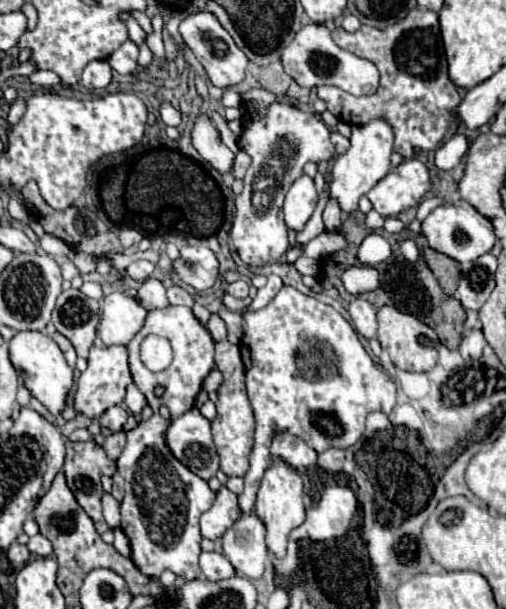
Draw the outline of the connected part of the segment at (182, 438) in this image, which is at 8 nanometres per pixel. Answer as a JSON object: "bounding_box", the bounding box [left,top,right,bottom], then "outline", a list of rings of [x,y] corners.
{"bounding_box":[164,407,218,479],"outline":[[[196,407],[174,419],[164,433],[172,455],[192,469],[202,479],[210,479],[218,471],[218,453],[210,433],[210,421],[200,415]]]}

